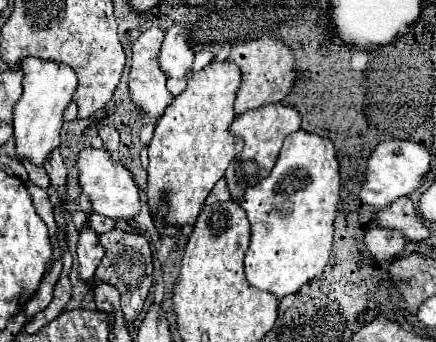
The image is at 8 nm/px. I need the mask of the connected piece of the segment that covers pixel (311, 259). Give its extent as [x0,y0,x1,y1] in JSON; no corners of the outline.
[240,131,340,299]

